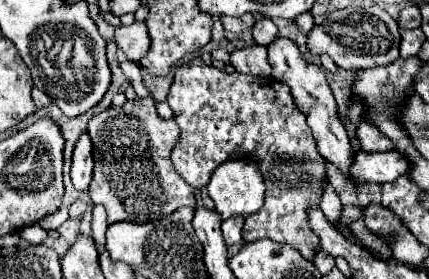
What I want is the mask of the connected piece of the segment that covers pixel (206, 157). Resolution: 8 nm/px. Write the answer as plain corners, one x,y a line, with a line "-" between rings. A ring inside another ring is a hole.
189,62
177,68
171,92
167,96
167,104
171,106
175,114
175,122
181,128
181,140
175,146
175,152
171,154
171,160
177,168
177,172
185,178
185,182
193,188
207,186
211,172
225,160
231,158
253,158
261,160
261,172
265,178
265,204
259,212
245,218
243,228
243,240
255,242
255,240
275,240
281,244
289,244
297,248
307,260
313,260
315,252
319,250
319,240
315,240
315,234
311,232
307,224
307,204
319,204
321,198
321,180
325,180
325,160
317,152
315,138
311,136
311,128
307,126
303,114
299,108
295,108
295,102
291,100
291,94
287,92
285,84
279,84
275,78
255,78
245,76
239,72
227,74
217,70
215,66
207,66
203,62

